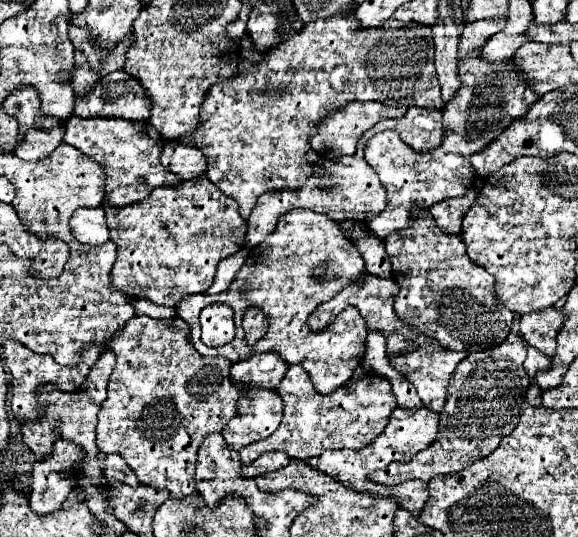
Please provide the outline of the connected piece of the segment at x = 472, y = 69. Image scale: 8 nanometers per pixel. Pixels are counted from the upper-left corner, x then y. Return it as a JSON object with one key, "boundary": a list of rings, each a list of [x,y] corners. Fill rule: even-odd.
{"boundary":[[[487,19],[465,23],[463,35],[459,41],[459,77],[461,87],[453,99],[443,109],[443,143],[441,147],[429,153],[415,153],[409,145],[401,141],[397,131],[381,131],[373,135],[365,145],[365,161],[377,171],[385,191],[387,191],[387,209],[379,215],[369,217],[367,225],[377,237],[385,237],[395,229],[405,229],[411,219],[411,207],[431,207],[439,201],[459,197],[477,181],[473,175],[473,165],[469,157],[485,145],[493,143],[499,133],[509,127],[517,117],[525,117],[529,105],[539,101],[533,89],[525,87],[525,77],[513,67],[513,59],[501,63],[489,63],[481,57],[481,47],[505,27],[505,19]],[[387,133],[387,135],[385,135]]]}

